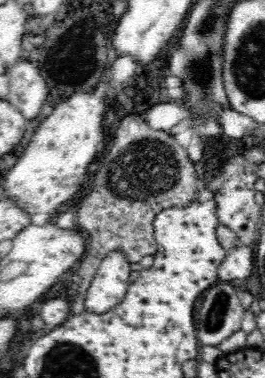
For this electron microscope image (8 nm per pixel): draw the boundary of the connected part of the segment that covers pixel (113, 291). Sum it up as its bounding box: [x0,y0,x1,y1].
[85,249,131,313]

